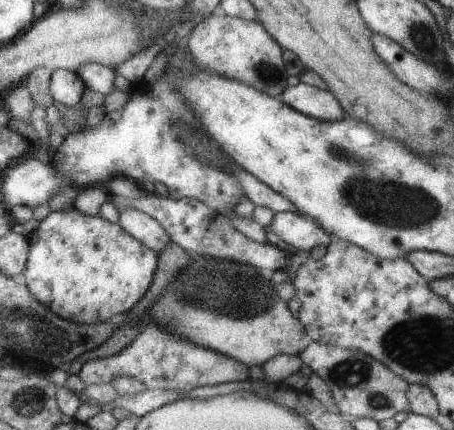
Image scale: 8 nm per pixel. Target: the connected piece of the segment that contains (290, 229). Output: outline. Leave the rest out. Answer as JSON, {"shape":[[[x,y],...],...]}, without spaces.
{"shape":[[[292,211],[275,212],[268,227],[268,232],[271,230],[296,251],[308,253],[314,247],[327,247],[333,239],[310,217],[304,217]]]}

